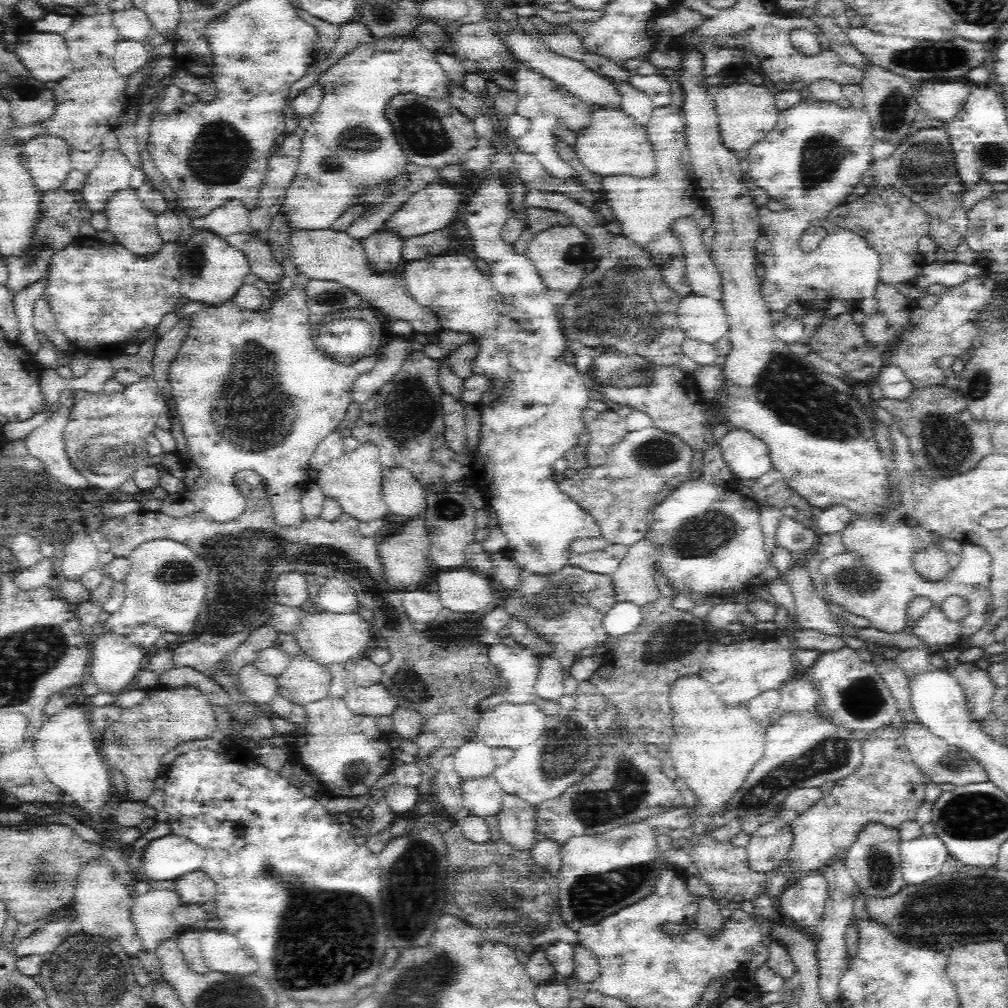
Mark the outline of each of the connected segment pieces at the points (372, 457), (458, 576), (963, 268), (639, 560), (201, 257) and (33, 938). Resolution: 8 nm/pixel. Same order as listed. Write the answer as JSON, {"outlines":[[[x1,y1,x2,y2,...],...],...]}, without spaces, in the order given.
{"outlines":[[[366,443,328,464,313,481,326,498,335,500,340,505,345,515,360,522,372,522,382,520,388,514,380,492,381,468,378,447]],[[466,570,444,572,437,578,437,595,443,608,462,614,486,612,494,604,491,578]],[[934,260,927,263,916,281,913,283,917,289,927,292,927,289,932,284,944,284,944,286,953,287,962,284,972,276,985,276,986,270,973,265,967,265,959,261]],[[644,539,632,545,620,561,619,569,611,574,617,602,634,603,642,608,659,597,654,581,658,554,654,545]],[[208,231,191,235,185,242,181,262,180,292,190,302,202,302,206,307,222,307,235,298,244,278,248,276,249,264,243,252,229,245,224,239]],[[74,921,66,923,46,923,36,929,28,938,24,938,14,948,12,954,19,958,28,956,54,955,71,932,77,932,77,925]]]}

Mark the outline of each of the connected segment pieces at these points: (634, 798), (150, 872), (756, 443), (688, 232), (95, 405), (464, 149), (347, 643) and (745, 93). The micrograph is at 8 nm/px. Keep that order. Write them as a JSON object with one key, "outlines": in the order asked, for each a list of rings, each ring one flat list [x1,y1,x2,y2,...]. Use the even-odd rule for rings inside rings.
{"outlines":[[[614,728,611,744,604,742,605,755,597,771,567,788,560,796,537,806,538,835,551,838,562,845,573,836,608,832,608,829,640,823,648,816,682,806,684,797,663,774,660,757,651,757,646,749,640,743,624,747,624,743,617,740]],[[166,835,151,840,143,855,144,874,149,881,176,881,182,876,200,871,204,849,178,835]],[[750,429,730,430,720,440,720,451,739,482,750,483,773,471,768,445]],[[682,217,674,221,672,231,681,240,687,277,695,294,720,301,723,297,723,280,711,259,709,248,703,243,703,230,693,217]],[[140,375,138,382,130,384,124,392,118,394,90,394,77,390,74,391,74,398,75,403,71,408,68,423,62,431,64,449,73,469,87,482,108,491,118,489,136,470,152,464,149,461,145,439,154,431,159,416,166,413,166,402,152,375]],[[404,92,392,96,386,102,383,115,390,122,402,154,409,163,432,170,442,170,452,164,462,165,465,154,476,144,473,123,452,106,446,97,433,98,415,92]],[[308,610,308,614,303,618,295,635,302,653,318,664,329,667,330,664,344,662,369,651,371,635,368,626,368,622,354,610,340,614,324,610,321,613]],[[749,80,747,83,719,86,714,90,715,105,719,112,720,134,726,148,735,153,749,150,774,128,779,115,774,95,768,87,753,84]]]}

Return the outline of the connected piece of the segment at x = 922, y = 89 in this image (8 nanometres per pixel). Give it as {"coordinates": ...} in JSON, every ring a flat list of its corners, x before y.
{"coordinates":[[943,81,918,85,919,108,936,121,949,123,960,112,971,84]]}

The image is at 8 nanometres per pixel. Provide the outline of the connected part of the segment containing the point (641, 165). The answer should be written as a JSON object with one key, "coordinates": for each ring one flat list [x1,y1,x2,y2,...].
{"coordinates":[[620,108,594,109,590,131,584,135,577,136,575,152,580,162,586,166,590,172,601,176,624,175,649,177,655,173,655,152,647,137,647,130,644,125,636,123,633,118]]}

